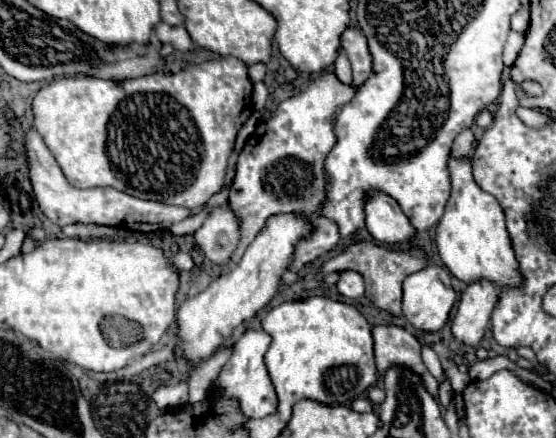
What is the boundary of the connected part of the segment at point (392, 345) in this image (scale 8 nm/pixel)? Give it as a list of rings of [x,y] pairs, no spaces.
[[[385,325],[385,327],[373,327],[373,339],[375,339],[377,371],[381,375],[385,375],[389,367],[407,367],[423,379],[427,391],[433,395],[435,401],[439,401],[439,383],[425,367],[421,359],[421,343],[415,339],[415,335],[411,335],[401,327]]]

